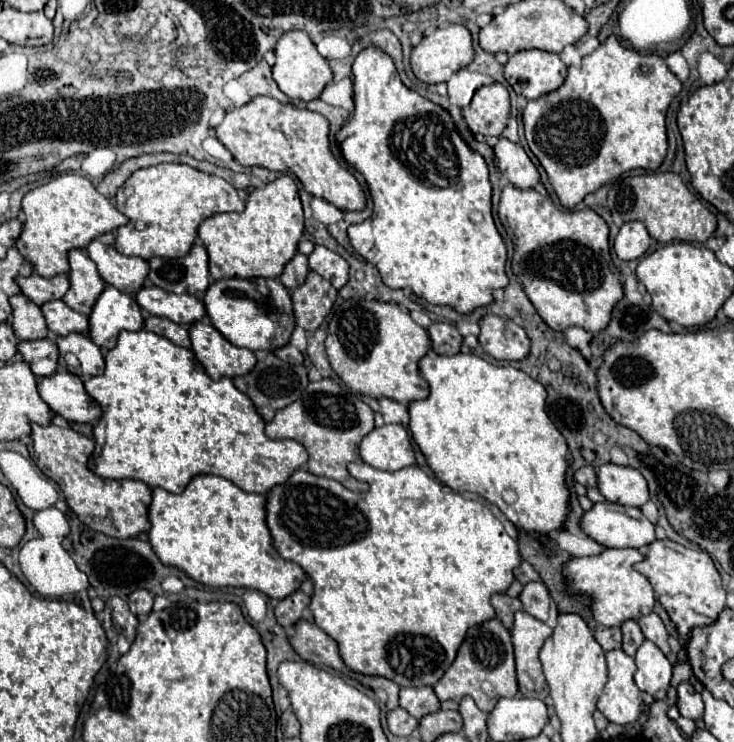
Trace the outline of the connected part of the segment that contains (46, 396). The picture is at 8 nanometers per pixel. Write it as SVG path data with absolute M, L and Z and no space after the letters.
M69 371L41 377L37 391L49 409L67 421L95 423L101 415L99 405L83 391L83 381Z

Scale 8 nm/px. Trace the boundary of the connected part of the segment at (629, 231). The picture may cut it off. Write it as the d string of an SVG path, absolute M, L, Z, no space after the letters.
M629 221L623 223L623 227L619 229L613 241L613 249L619 259L631 261L631 259L639 259L647 251L649 243L651 237L647 233L647 227L641 221Z

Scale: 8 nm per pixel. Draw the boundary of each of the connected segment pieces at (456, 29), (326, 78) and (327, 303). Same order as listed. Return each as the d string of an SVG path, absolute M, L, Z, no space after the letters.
M447 25L447 27L435 29L417 47L413 47L411 69L413 69L415 77L421 79L423 83L443 83L453 73L467 67L473 61L473 57L475 57L475 51L473 51L473 41L471 41L469 29L465 25Z
M287 31L281 35L281 39L275 45L275 65L271 67L273 73L273 81L277 83L277 87L291 99L301 99L301 101L311 101L317 99L319 93L323 91L323 87L331 81L331 69L327 65L327 59L319 55L319 51L315 49L313 41L309 39L309 35L305 31Z
M309 271L305 283L291 291L295 325L303 327L305 331L315 331L331 311L335 297L337 289L315 271Z

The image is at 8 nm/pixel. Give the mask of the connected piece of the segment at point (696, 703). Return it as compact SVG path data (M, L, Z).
M683 681L677 687L677 707L679 707L679 713L689 719L699 719L703 715L701 693L697 693L689 681Z

